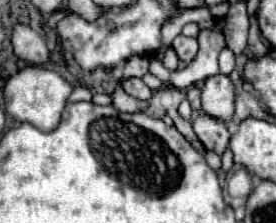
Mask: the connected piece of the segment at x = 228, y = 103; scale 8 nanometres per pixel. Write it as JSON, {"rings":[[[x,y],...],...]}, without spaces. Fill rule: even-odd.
{"rings":[[[217,74],[205,80],[203,92],[201,92],[203,112],[211,118],[221,120],[223,124],[229,124],[235,114],[235,86],[229,76]]]}

